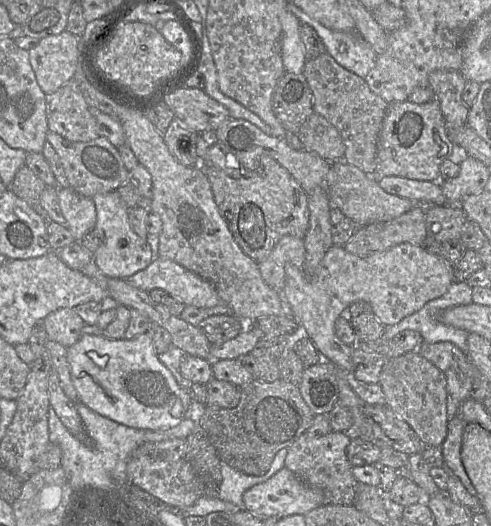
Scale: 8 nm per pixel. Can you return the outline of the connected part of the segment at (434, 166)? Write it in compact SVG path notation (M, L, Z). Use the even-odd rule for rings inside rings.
M434 99L424 104L415 104L409 101L393 102L393 103L390 103L387 108L387 112L384 117L381 131L379 134L375 172L374 174L367 174L367 175L374 176L373 178L375 178L377 181L386 176L399 176L399 177L404 177L404 178L413 179L413 180L439 182L440 166L446 159L449 159L449 157L451 156L453 152L453 148L454 148L454 143L449 139L446 123L445 123L445 120L440 108L440 103L437 99Z

